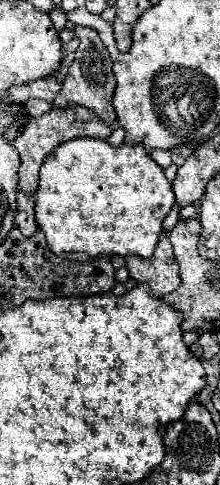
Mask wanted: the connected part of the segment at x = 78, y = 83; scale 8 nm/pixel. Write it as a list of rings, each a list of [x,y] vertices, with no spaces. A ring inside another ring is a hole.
[[[80,26],[76,36],[80,40],[80,46],[78,46],[76,58],[70,64],[68,74],[62,82],[62,90],[54,98],[54,106],[80,104],[80,106],[86,106],[86,108],[92,108],[94,112],[98,112],[98,116],[102,116],[102,120],[106,120],[110,126],[116,126],[116,112],[112,106],[112,96],[114,96],[114,88],[116,88],[114,74],[112,74],[112,58],[94,30]]]

